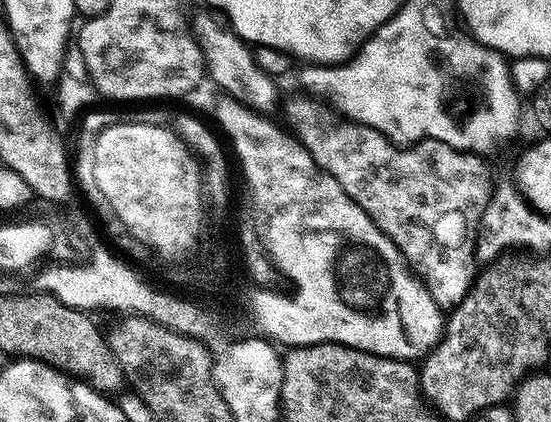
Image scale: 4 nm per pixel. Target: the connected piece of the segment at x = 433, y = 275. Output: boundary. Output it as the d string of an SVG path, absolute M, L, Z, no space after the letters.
M305 95L309 97L293 97L285 105L285 121L294 137L301 142L301 145L311 155L311 159L315 159L315 163L323 171L327 171L339 183L339 187L343 187L343 191L347 191L347 195L355 203L359 203L359 207L363 207L363 211L367 211L367 215L379 227L379 231L383 231L383 235L387 235L391 239L391 243L395 243L395 247L405 257L406 266L412 268L414 274L419 278L422 285L429 293L431 299L435 299L435 303L441 306L442 310L452 310L454 305L458 305L463 298L469 293L470 287L479 272L479 258L475 252L474 246L470 244L474 240L475 234L478 232L481 216L487 207L489 200L493 198L493 190L495 188L495 180L493 181L493 173L489 170L489 165L484 156L475 153L464 153L462 149L451 147L442 141L414 141L413 144L400 146L393 144L387 140L379 131L375 131L371 126L364 125L358 121L351 121L348 117L338 112L336 108L324 105L321 101L316 101L316 96Z

